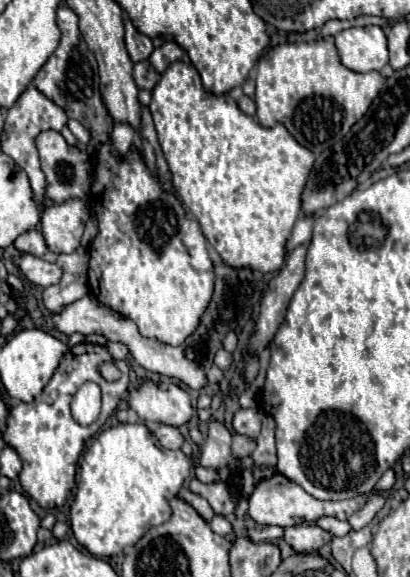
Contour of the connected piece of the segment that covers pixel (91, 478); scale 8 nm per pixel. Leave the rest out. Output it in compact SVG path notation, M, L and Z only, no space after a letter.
M118 424L118 426L106 428L104 432L100 432L100 434L92 440L92 444L88 446L88 450L86 450L86 452L82 454L82 458L80 458L80 482L78 482L78 492L76 492L74 502L72 502L72 506L70 506L70 524L72 524L72 532L74 532L76 540L78 540L90 554L94 554L94 556L98 556L98 558L108 558L108 556L118 556L118 554L122 554L124 548L134 546L150 528L154 528L154 526L158 526L158 524L164 524L164 522L170 518L170 498L174 498L174 496L178 494L178 490L182 488L182 484L184 484L188 472L190 472L188 458L186 458L186 466L172 466L172 464L168 464L164 450L156 444L154 436L150 434L150 430L148 430L146 426L142 426L142 424Z

